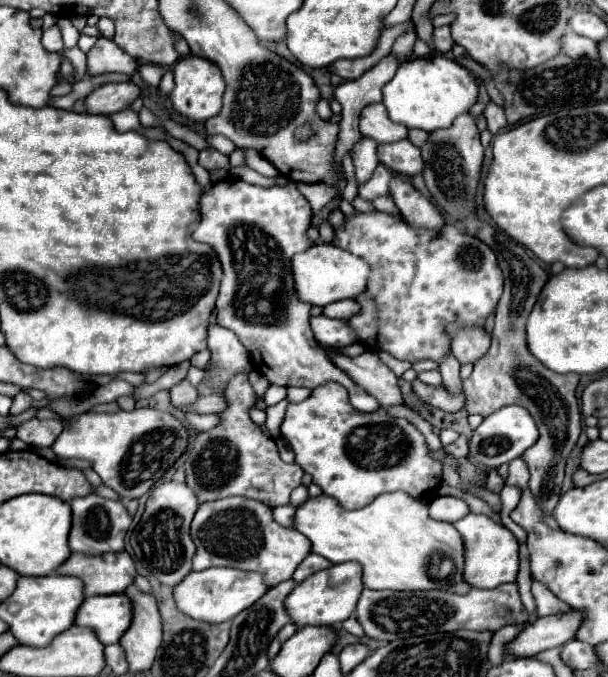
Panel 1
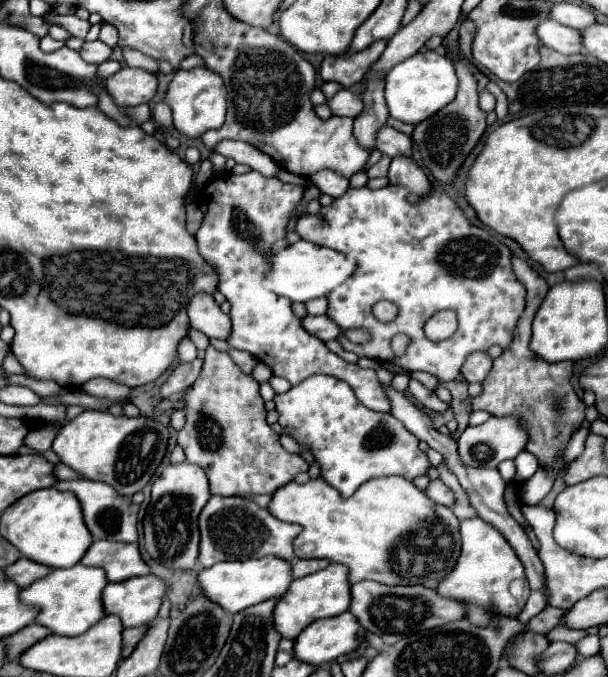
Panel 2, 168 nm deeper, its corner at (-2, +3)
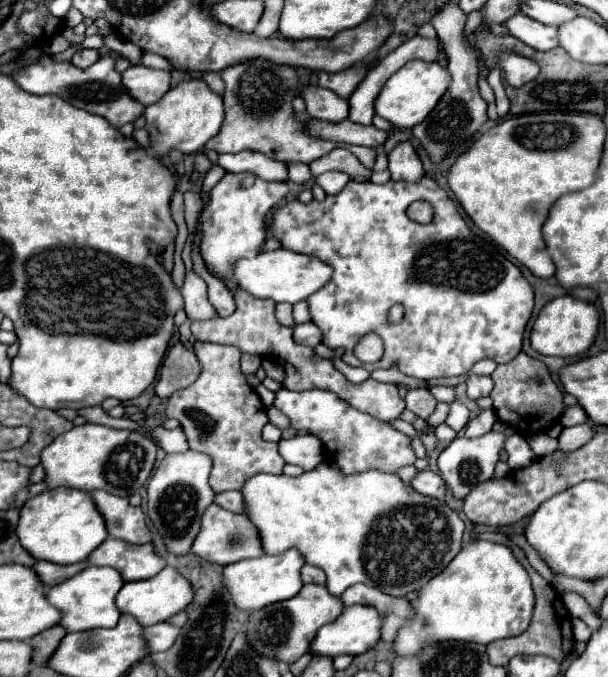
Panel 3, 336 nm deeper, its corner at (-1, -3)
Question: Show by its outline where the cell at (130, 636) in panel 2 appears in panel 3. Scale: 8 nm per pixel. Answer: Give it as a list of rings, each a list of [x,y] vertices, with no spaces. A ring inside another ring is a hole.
[[[167,622],[143,628],[143,640],[147,642],[147,656],[151,656],[159,650],[171,648],[177,634],[179,634],[179,628],[167,624]]]

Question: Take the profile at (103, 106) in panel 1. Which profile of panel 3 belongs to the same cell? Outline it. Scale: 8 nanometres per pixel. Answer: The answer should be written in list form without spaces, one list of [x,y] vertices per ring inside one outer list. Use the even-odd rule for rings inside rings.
[[[131,66],[121,74],[121,84],[127,88],[133,100],[139,100],[143,106],[149,106],[169,90],[169,78],[171,74],[163,70]]]

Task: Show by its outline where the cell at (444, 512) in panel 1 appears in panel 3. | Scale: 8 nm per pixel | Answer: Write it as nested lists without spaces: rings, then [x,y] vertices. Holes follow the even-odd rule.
[[[431,470],[419,472],[419,474],[415,476],[415,480],[411,482],[411,486],[413,486],[419,494],[429,496],[429,498],[437,498],[437,500],[443,500],[443,498],[445,498],[445,492],[447,492],[443,478],[441,478],[439,474],[431,472]]]

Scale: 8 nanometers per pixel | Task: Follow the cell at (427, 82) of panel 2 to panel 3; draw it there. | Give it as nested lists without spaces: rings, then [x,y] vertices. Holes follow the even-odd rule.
[[[411,60],[385,82],[381,94],[375,100],[377,102],[375,114],[389,120],[397,128],[413,128],[413,126],[421,124],[427,118],[427,114],[437,106],[439,98],[447,92],[449,84],[451,84],[451,76],[445,66],[441,66],[437,62]]]

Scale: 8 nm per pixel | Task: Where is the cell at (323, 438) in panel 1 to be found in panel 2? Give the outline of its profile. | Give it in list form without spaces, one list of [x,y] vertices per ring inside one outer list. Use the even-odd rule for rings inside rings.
[[[316,374],[312,378],[306,378],[302,384],[290,388],[288,392],[276,394],[274,402],[276,402],[276,412],[280,414],[280,418],[278,418],[280,426],[294,428],[292,436],[314,454],[314,458],[320,462],[324,480],[332,482],[332,486],[336,490],[340,490],[340,494],[344,494],[344,498],[350,498],[362,482],[376,478],[376,476],[396,474],[396,476],[414,480],[416,476],[428,472],[430,462],[428,462],[426,454],[418,448],[418,438],[414,434],[410,434],[406,430],[406,426],[400,420],[396,420],[392,414],[380,414],[380,412],[368,410],[366,406],[356,402],[352,388],[344,382],[340,382],[338,378],[332,378],[326,374]]]

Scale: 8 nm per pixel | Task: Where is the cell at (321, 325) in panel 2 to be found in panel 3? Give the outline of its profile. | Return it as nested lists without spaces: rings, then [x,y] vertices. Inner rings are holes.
[[[305,322],[305,324],[297,324],[297,326],[295,326],[295,330],[293,330],[293,338],[295,338],[297,344],[315,348],[317,344],[321,344],[321,340],[323,340],[323,332],[321,332],[313,322]]]

